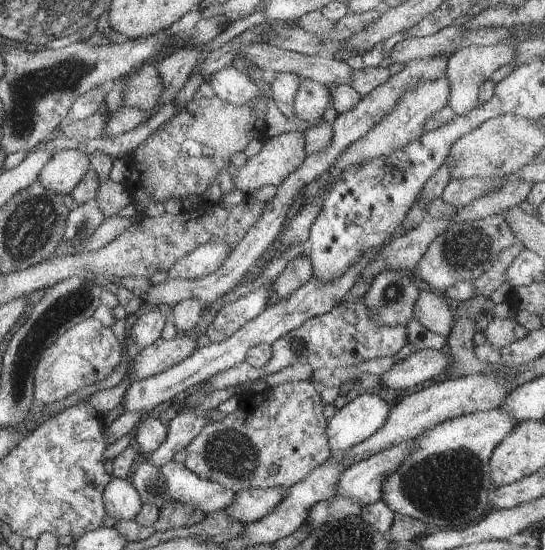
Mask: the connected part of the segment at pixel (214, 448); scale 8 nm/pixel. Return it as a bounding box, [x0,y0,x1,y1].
[183,380,333,493]

